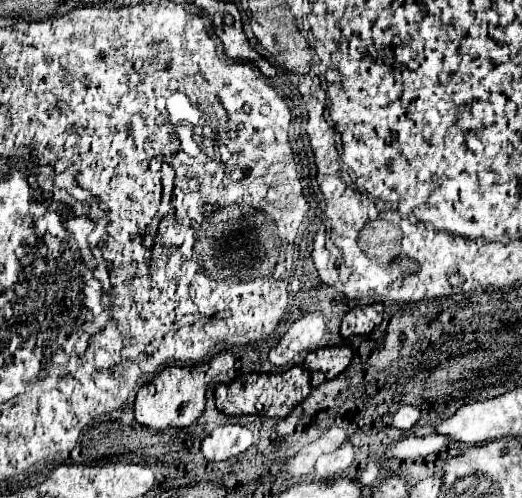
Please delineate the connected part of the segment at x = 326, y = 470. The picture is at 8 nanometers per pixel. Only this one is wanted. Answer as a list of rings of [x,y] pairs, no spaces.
[[[352,445],[344,446],[332,454],[324,455],[315,464],[315,474],[318,478],[330,478],[334,474],[343,472],[348,464],[352,462],[354,451]]]

